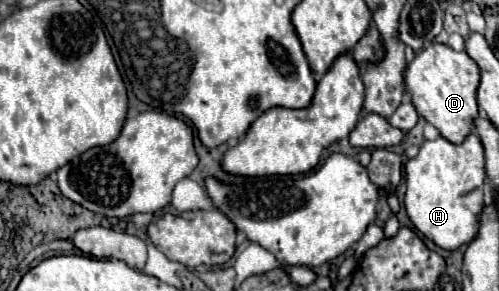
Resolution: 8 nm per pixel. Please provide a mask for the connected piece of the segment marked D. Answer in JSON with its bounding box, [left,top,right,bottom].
[406,44,480,144]

